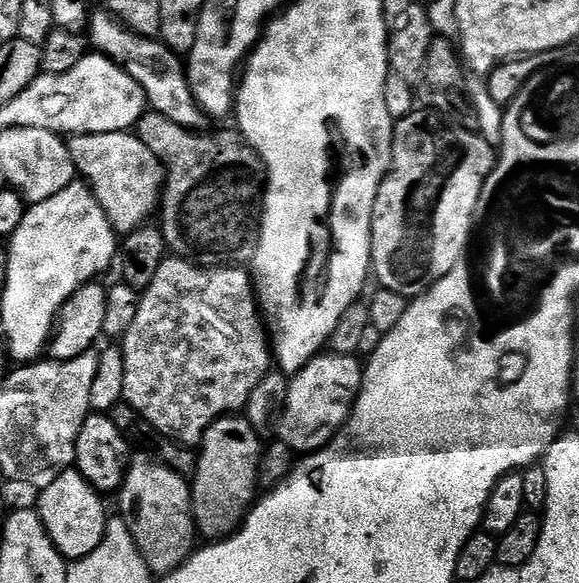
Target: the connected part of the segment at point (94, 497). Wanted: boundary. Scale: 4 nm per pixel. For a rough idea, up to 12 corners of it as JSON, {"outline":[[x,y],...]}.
{"outline":[[78,469],[59,472],[37,510],[68,561],[105,537],[104,496]]}

